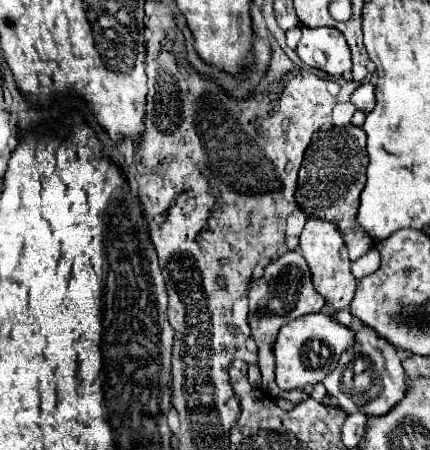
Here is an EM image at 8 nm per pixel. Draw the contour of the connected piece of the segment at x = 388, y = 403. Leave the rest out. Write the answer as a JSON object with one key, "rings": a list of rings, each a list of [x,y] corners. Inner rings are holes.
{"rings":[[[363,326],[361,330],[355,332],[355,344],[353,344],[347,352],[341,354],[341,358],[339,358],[339,362],[337,362],[337,368],[331,372],[331,376],[327,376],[327,378],[323,380],[323,384],[327,386],[329,394],[335,396],[335,398],[341,402],[339,406],[341,406],[345,412],[349,412],[349,414],[351,414],[351,412],[365,412],[367,416],[383,416],[383,414],[387,414],[387,412],[405,396],[405,392],[407,392],[407,376],[405,376],[405,372],[403,372],[401,360],[399,360],[397,354],[395,354],[395,348],[393,348],[383,336],[379,336],[373,328],[369,328],[369,326]],[[357,358],[367,358],[367,360],[371,360],[371,364],[375,364],[375,388],[377,388],[379,392],[375,394],[375,398],[371,398],[371,400],[365,402],[365,404],[355,404],[353,396],[347,398],[347,390],[345,390],[343,384],[341,384],[341,376],[343,376],[347,364],[353,364]]]}

